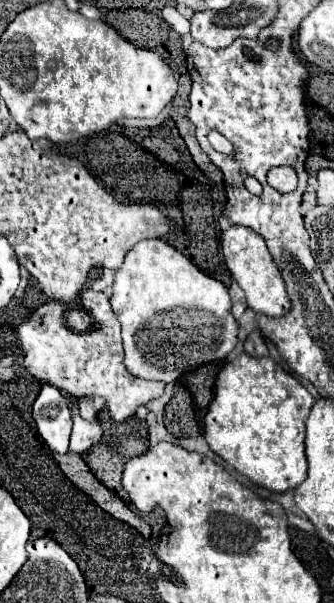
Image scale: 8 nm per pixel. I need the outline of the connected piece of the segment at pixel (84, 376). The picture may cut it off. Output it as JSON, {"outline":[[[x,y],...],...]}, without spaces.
{"outline":[[[84,289],[80,303],[86,305],[86,311],[90,311],[90,315],[98,323],[96,329],[90,333],[72,333],[64,323],[64,307],[62,303],[56,301],[48,301],[40,305],[28,319],[24,319],[18,325],[18,343],[20,345],[26,343],[22,351],[22,365],[26,373],[34,377],[38,383],[58,387],[60,393],[68,393],[76,399],[92,397],[93,401],[95,397],[102,397],[106,409],[110,411],[110,419],[126,421],[136,413],[140,405],[146,405],[162,397],[166,383],[134,377],[126,369],[122,337],[120,337],[120,321],[110,307],[108,295],[96,293],[92,289]]]}

